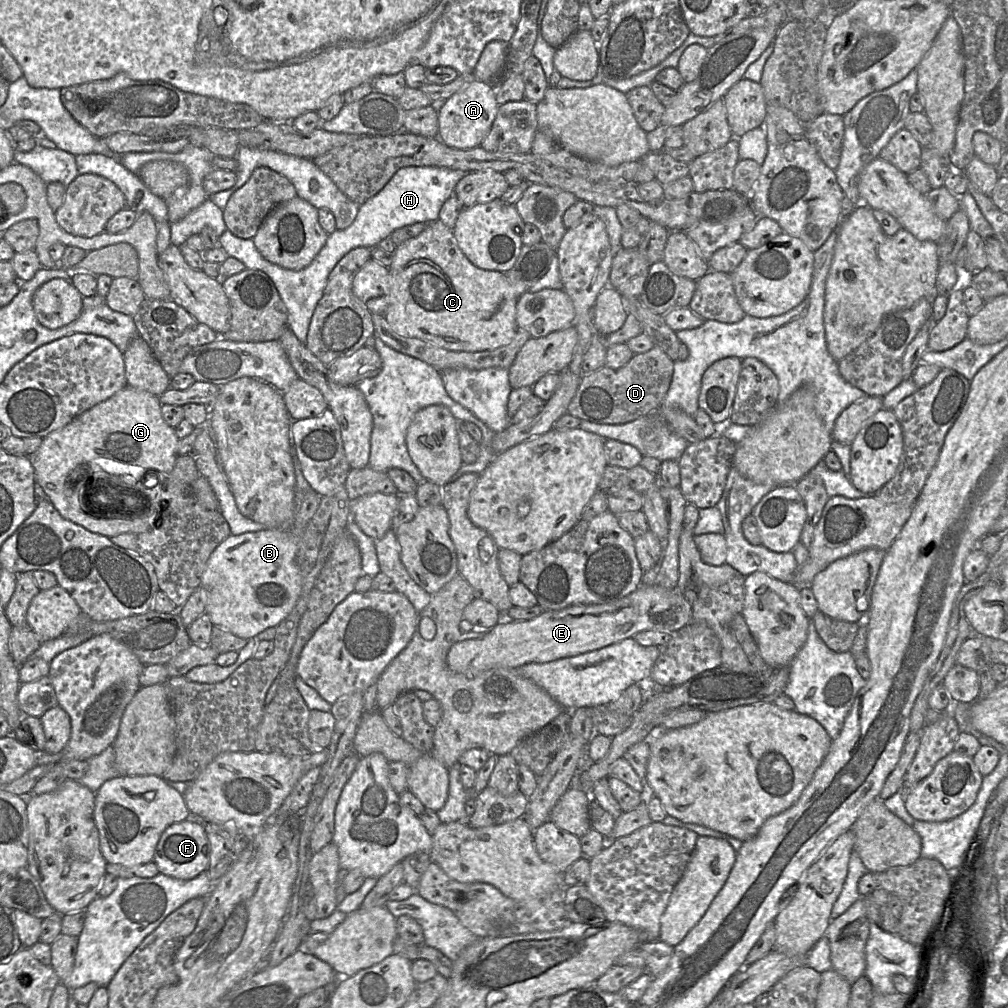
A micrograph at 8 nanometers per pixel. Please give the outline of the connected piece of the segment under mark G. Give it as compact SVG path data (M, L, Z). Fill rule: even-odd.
M137 335L124 352L125 372L127 385L107 400L76 416L64 427L49 433L42 439L38 450L30 457L35 470L35 482L45 491L47 499L53 504L60 515L76 523L88 531L112 538L122 533L144 533L156 527L137 528L137 524L130 524L126 518L116 521L114 517L100 517L108 513L97 511L98 501L94 498L95 487L106 486L110 481L119 492L133 493L138 502L145 501L140 489L146 491L147 479L150 473L147 470L171 472L175 466L178 454L179 438L175 428L171 427L163 418L160 395L170 388L171 377L166 373L155 357L148 343ZM83 494L90 495L91 499L83 506ZM87 507L93 507L93 514L89 514Z

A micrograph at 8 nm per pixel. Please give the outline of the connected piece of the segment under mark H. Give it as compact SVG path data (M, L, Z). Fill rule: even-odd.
M410 166L399 169L381 191L360 206L359 212L352 225L344 230L336 229L333 233L329 234L325 245L313 261L308 266L298 271L283 268L266 260L257 250L253 239L239 238L228 229L222 233L218 238L218 241L220 246L230 257L234 257L241 261L247 269L261 270L270 277L288 310L288 327L292 330L298 340L304 344L307 339L312 315L317 303L323 295L324 289L327 285L328 276L336 264L348 252L355 248L374 248L378 246L382 240L390 238L391 234L399 228L418 222L427 225L428 223L437 220L443 204L447 199L454 195L455 186L467 173L469 172L441 167Z

